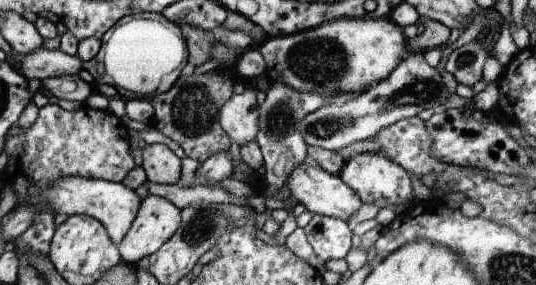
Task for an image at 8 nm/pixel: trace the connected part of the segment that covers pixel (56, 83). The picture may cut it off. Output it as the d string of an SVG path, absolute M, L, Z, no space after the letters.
M79 75L42 80L41 88L46 89L47 95L57 96L59 100L76 100L83 104L96 91L94 84L85 82Z

